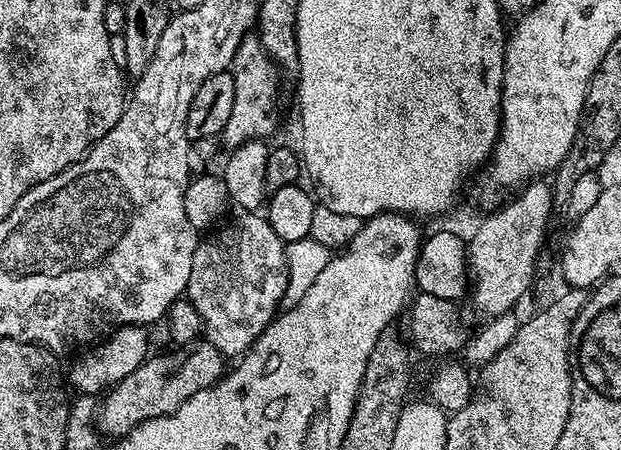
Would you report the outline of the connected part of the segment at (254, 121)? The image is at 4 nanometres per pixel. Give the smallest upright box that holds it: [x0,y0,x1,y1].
[221,35,281,150]

